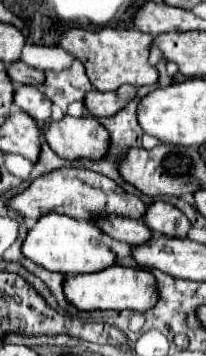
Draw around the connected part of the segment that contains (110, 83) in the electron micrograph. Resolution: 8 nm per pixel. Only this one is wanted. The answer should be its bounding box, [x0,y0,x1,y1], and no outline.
[59,29,159,91]

